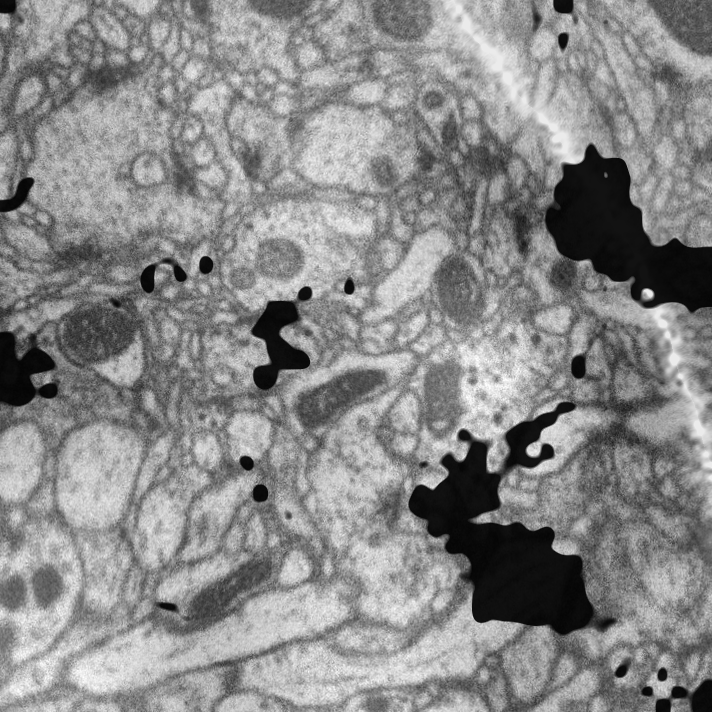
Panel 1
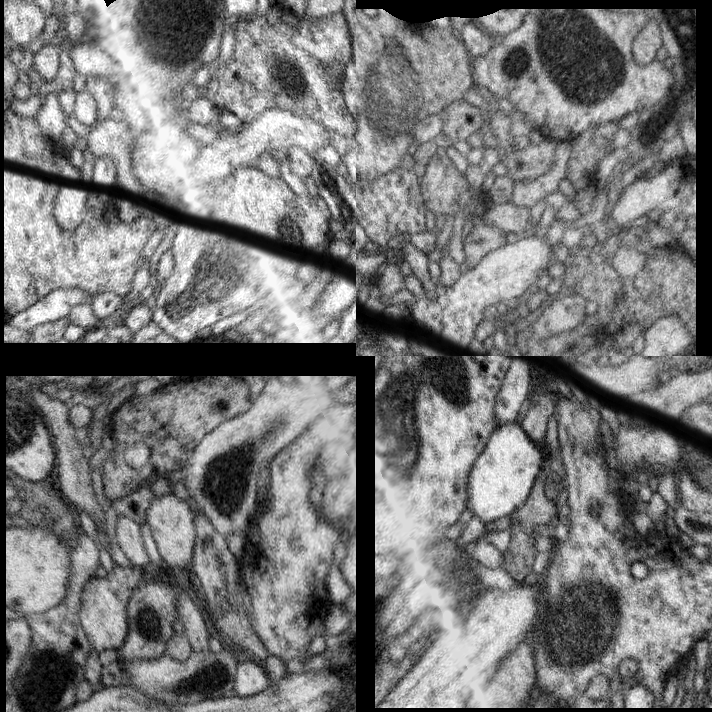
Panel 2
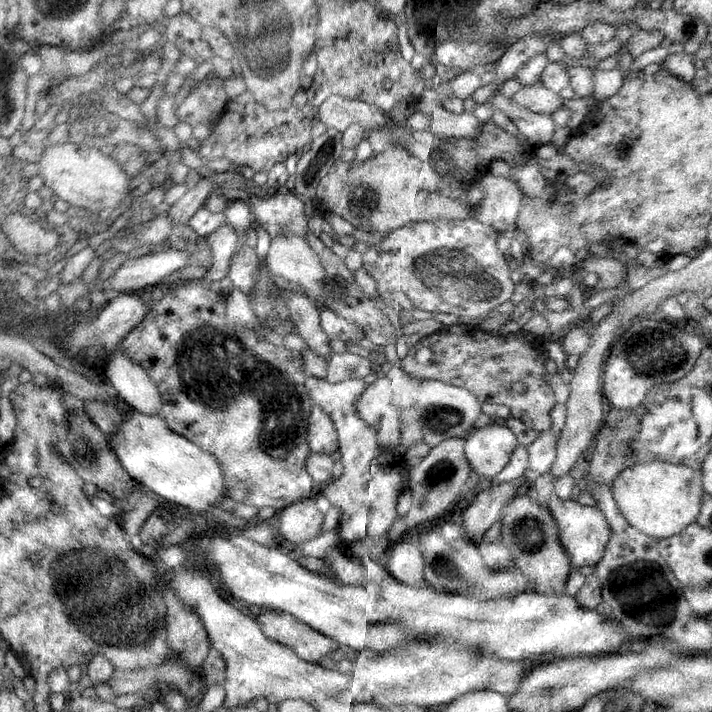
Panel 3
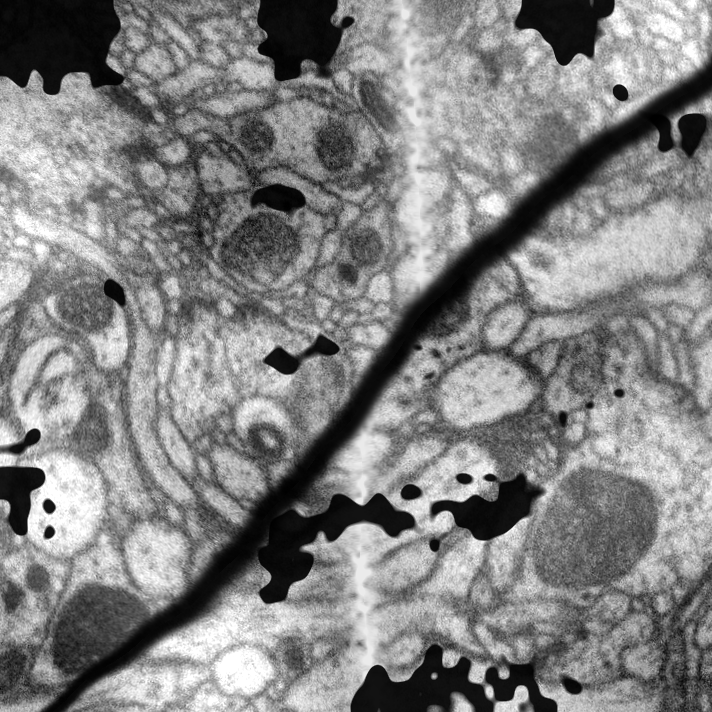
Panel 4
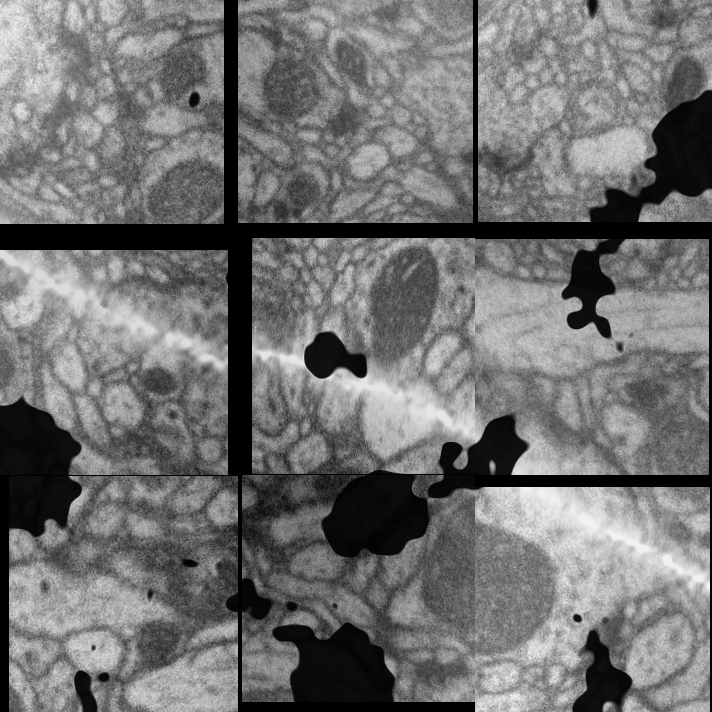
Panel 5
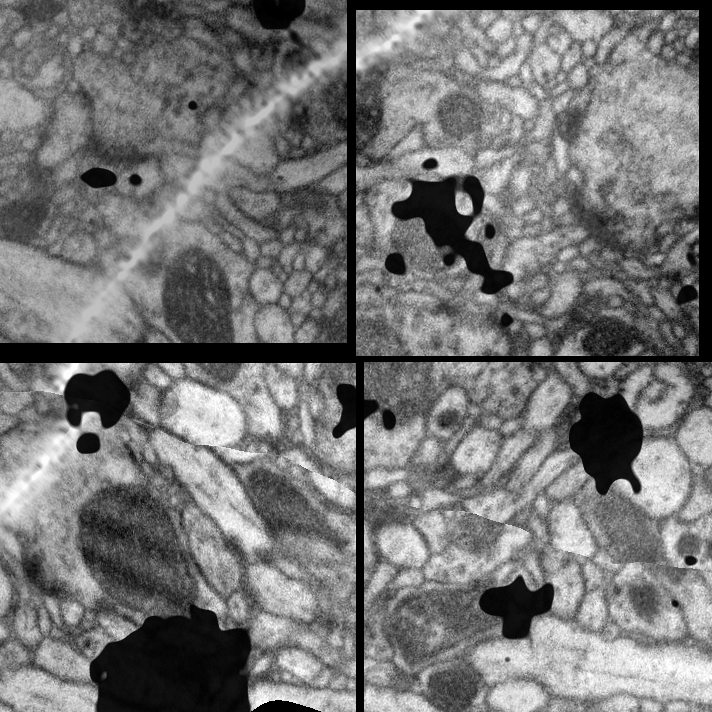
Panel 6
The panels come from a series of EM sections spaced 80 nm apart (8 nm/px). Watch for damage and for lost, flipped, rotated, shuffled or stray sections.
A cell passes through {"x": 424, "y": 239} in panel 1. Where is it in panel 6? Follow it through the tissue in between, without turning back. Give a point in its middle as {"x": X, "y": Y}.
{"x": 254, "y": 149}

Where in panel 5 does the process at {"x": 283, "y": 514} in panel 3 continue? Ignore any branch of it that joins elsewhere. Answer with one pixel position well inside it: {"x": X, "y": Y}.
{"x": 303, "y": 457}

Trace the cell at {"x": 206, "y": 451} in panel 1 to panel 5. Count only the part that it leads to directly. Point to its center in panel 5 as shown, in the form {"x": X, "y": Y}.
{"x": 65, "y": 359}

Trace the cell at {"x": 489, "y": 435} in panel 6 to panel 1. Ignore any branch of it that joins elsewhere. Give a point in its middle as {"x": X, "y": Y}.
{"x": 249, "y": 433}

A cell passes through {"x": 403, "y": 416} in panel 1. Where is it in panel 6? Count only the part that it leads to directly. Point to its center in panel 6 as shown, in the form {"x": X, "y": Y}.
{"x": 275, "y": 328}

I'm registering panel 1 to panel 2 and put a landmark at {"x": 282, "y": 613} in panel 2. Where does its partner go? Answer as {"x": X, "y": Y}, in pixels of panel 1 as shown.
{"x": 347, "y": 504}

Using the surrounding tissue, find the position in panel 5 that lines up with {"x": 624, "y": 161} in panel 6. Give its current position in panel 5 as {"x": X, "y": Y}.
{"x": 7, "y": 82}

